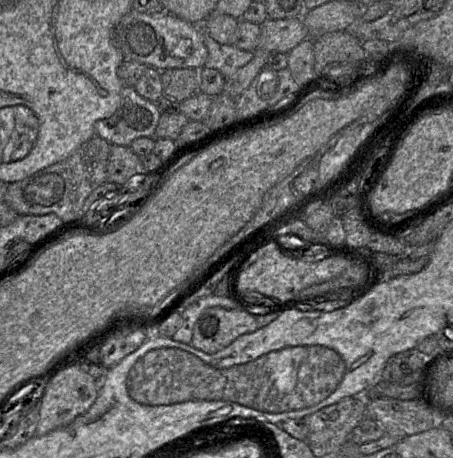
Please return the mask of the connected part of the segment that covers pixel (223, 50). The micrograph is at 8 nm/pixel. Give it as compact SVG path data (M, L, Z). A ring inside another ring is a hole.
M204 32L204 41L208 50L206 68L218 70L225 79L247 65L254 57L254 52L243 51L234 45L222 45Z

